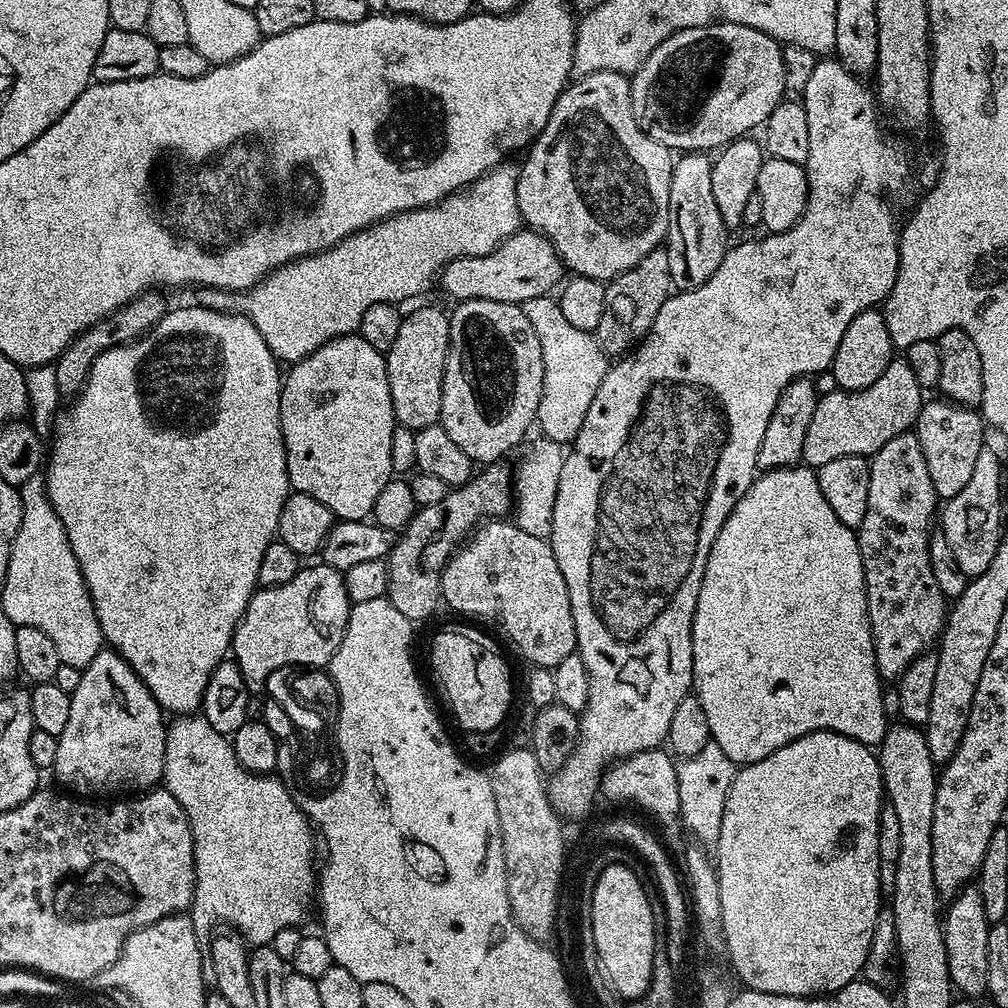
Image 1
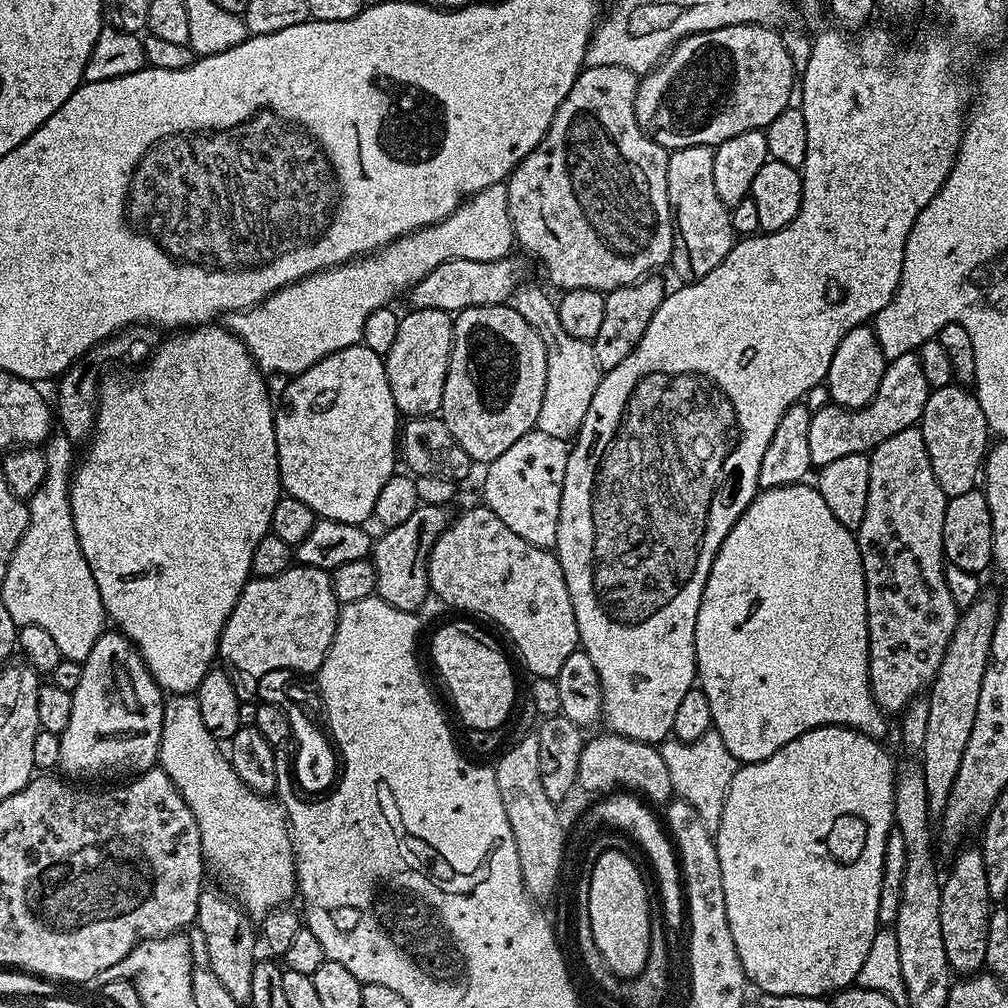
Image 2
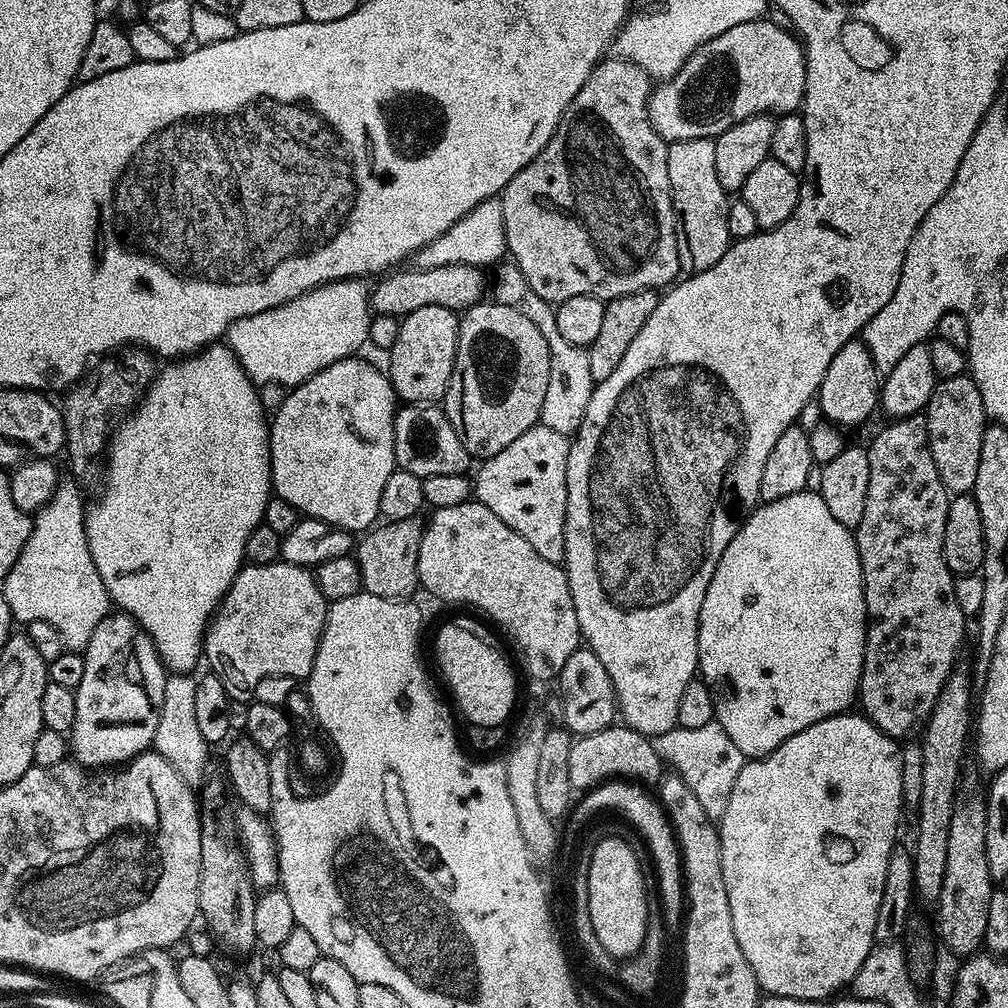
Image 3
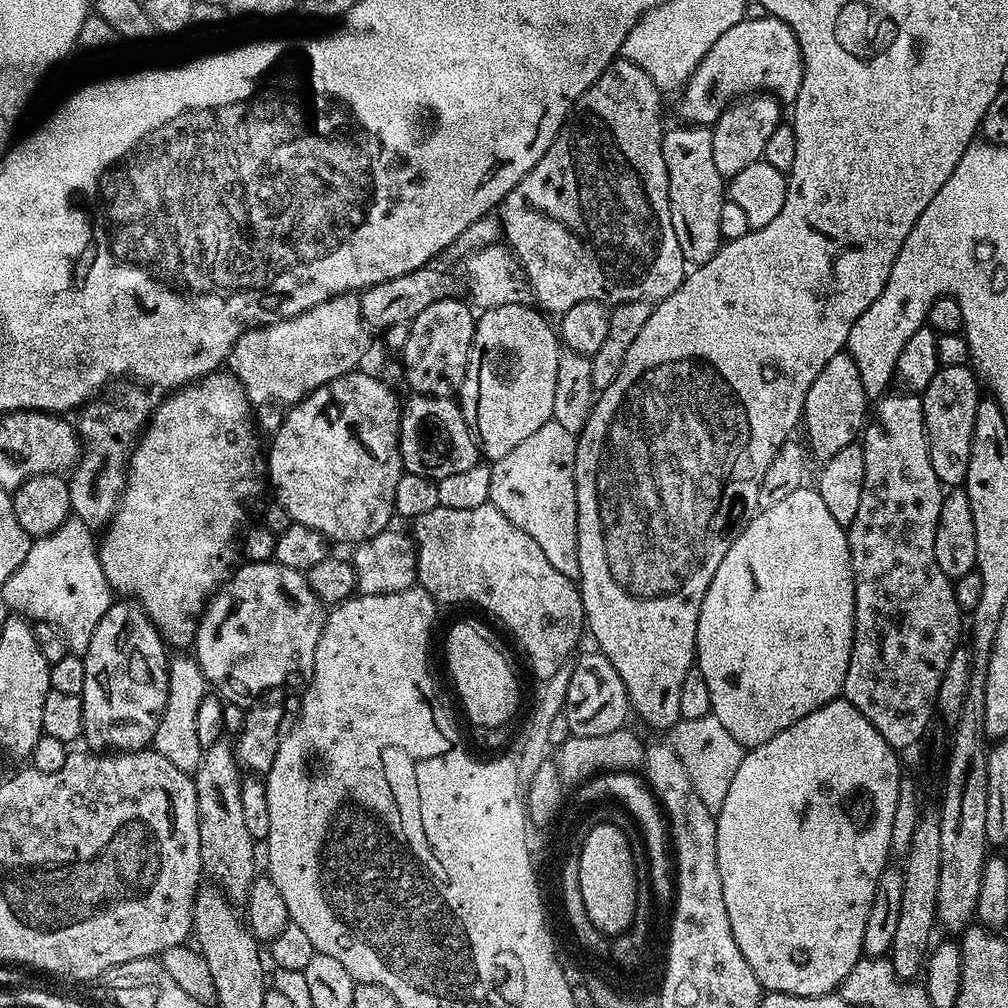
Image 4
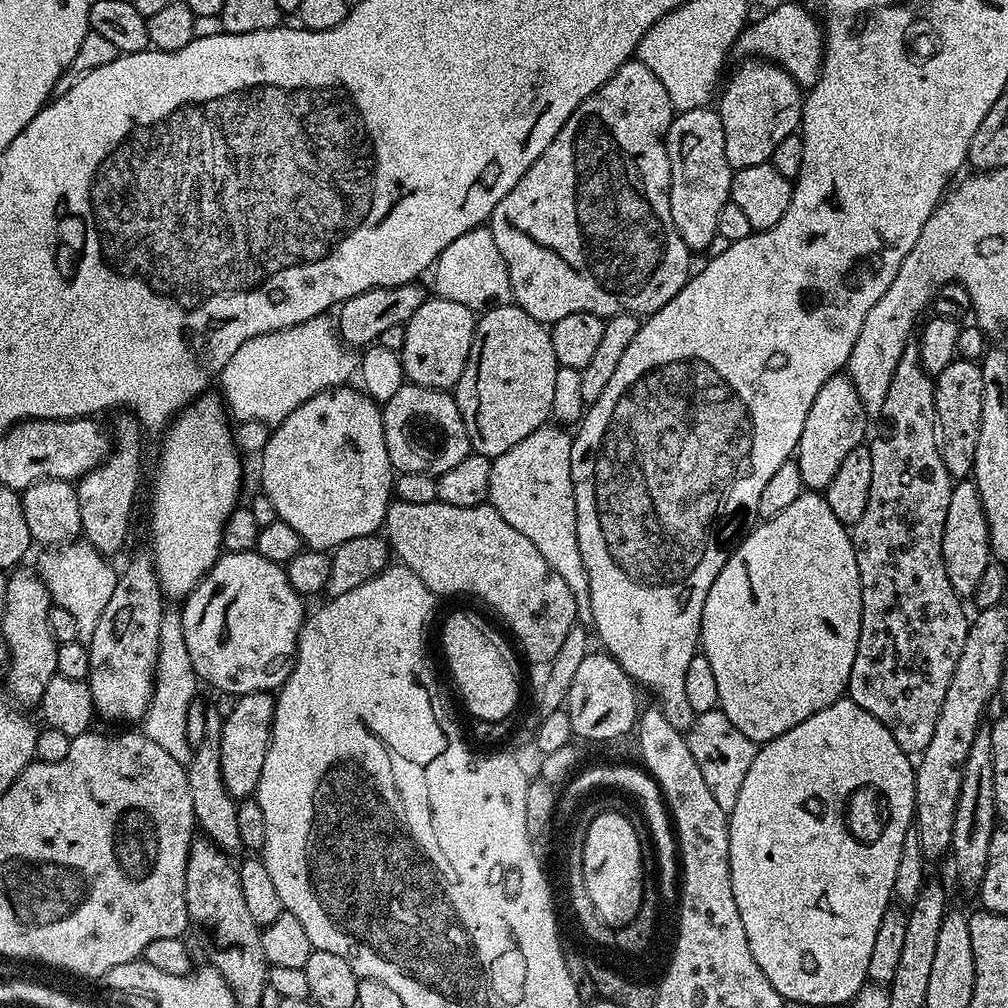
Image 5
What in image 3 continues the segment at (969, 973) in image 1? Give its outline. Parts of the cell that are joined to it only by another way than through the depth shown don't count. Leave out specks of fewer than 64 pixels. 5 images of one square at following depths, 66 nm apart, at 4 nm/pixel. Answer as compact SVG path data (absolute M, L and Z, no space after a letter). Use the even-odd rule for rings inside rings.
M965 771L960 778L960 787L954 806L954 818L950 818L950 842L946 842L946 878L942 878L940 899L935 905L936 928L940 931L940 940L959 958L967 958L981 951L986 934L986 917L990 907L990 894L994 882L990 878L990 869L986 867L986 806L985 789L982 780L974 773Z

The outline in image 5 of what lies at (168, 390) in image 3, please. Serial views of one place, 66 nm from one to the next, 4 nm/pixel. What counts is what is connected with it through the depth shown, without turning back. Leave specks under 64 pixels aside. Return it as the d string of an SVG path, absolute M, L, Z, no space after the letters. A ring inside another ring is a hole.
M205 394L193 400L168 425L160 444L160 465L152 476L152 501L148 504L148 536L152 539L150 555L161 593L168 598L187 597L195 590L196 583L216 565L222 554L224 529L238 507L236 499L240 496L240 483L246 478L230 413L223 399L212 395Z

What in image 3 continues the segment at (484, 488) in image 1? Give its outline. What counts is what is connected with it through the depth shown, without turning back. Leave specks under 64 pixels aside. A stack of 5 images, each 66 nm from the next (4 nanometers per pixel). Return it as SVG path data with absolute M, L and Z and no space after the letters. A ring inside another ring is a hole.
M416 518L393 520L373 527L363 537L365 540L361 544L359 541L354 552L356 561L360 564L363 591L387 600L411 597L411 592L418 588L418 546L422 542L423 533L424 524Z

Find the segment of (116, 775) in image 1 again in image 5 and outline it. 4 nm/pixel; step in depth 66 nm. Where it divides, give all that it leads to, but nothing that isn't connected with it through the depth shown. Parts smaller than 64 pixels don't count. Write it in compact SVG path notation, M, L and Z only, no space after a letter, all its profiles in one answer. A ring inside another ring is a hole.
M147 551L140 552L119 573L114 595L110 598L98 626L94 626L91 644L87 645L89 654L89 672L87 677L92 701L97 713L108 720L117 720L117 725L132 726L143 721L146 710L152 701L152 691L156 685L156 663L158 662L158 630L166 611L165 599L162 597L160 583L156 577L156 567Z

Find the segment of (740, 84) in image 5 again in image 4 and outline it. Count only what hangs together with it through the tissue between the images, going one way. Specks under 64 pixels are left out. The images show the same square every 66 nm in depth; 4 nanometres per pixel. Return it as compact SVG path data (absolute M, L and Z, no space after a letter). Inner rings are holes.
M753 94L731 104L712 128L714 138L714 164L726 178L737 176L746 166L764 159L766 142L782 123L781 101L772 94Z

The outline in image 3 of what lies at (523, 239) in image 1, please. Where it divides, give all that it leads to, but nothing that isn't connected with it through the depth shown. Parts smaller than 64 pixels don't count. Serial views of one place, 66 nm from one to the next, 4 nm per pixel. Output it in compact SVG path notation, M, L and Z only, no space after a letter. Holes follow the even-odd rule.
M475 264L434 266L433 268L411 267L410 272L395 271L383 277L384 280L370 292L370 308L377 316L403 318L422 310L422 306L446 306L453 310L467 310L481 303L486 296L483 267Z

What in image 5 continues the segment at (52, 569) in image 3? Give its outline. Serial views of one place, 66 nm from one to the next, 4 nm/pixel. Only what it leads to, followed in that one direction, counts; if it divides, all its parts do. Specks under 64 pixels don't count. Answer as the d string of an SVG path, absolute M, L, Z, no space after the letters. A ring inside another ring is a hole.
M75 540L71 544L49 547L40 556L40 581L52 595L53 605L62 610L70 610L74 623L78 626L77 641L87 646L92 642L94 626L102 618L110 598L114 595L114 586L118 579L117 569L112 569L109 561L99 550L85 540Z

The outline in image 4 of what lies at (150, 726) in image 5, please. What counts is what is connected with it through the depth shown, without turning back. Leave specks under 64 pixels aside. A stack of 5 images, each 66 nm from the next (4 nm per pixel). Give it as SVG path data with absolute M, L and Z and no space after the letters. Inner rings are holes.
M173 655L168 665L168 693L164 709L160 712L160 720L156 724L156 733L152 736L151 747L155 748L158 754L162 754L162 758L170 758L170 762L174 762L178 770L189 774L195 772L200 757L202 745L198 742L196 715L205 695L206 681L195 655Z

